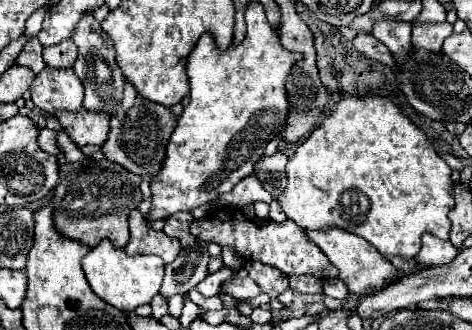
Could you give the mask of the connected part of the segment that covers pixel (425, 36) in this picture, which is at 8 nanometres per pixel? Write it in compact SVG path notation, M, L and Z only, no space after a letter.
M420 24L412 28L412 46L428 52L438 52L446 36L452 34L452 24Z

